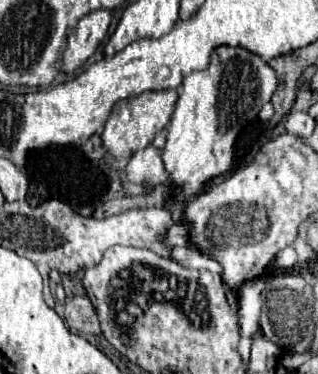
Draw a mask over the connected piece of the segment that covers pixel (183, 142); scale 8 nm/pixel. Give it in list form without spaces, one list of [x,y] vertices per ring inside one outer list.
[[[219,46],[211,54],[211,64],[207,70],[191,72],[181,82],[181,94],[177,98],[169,134],[163,148],[165,170],[169,172],[169,180],[177,186],[175,196],[167,202],[167,208],[173,214],[175,224],[167,230],[165,242],[171,248],[171,256],[185,268],[209,270],[221,274],[221,264],[201,254],[189,242],[189,228],[181,222],[183,204],[193,200],[203,192],[205,184],[219,174],[225,174],[233,166],[233,146],[241,128],[257,118],[263,104],[271,100],[271,94],[277,88],[275,70],[253,52],[245,48],[227,48]]]

